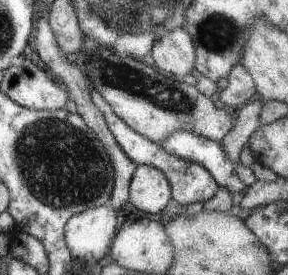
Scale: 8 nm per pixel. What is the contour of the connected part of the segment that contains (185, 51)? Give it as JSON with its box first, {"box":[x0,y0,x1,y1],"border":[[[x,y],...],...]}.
{"box":[149,27,194,80],"border":[[[181,27],[169,30],[158,37],[150,47],[149,62],[159,72],[181,79],[190,80],[189,73],[194,65],[194,47],[190,35]]]}

